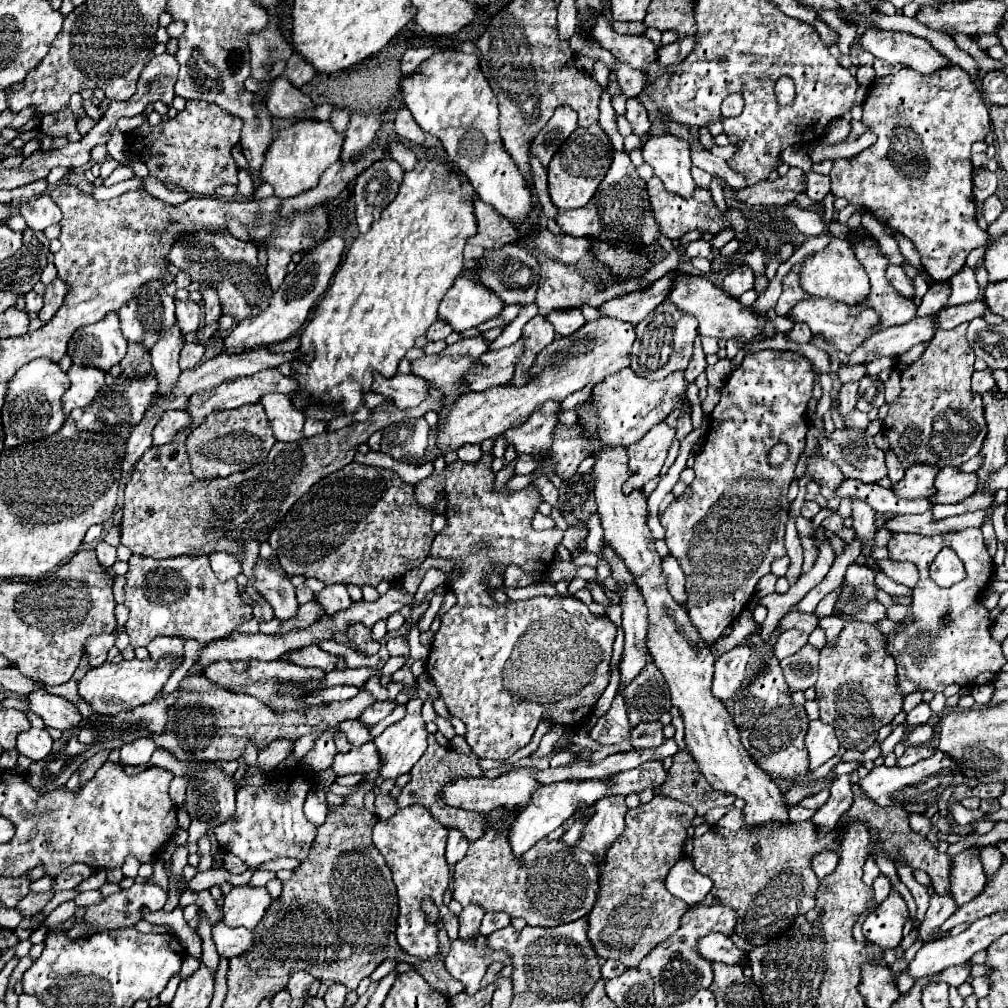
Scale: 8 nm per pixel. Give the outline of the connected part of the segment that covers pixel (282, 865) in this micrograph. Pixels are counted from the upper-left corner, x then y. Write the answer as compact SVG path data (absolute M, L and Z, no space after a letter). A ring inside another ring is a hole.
M277 858L262 864L258 868L277 873L280 870L295 870L297 866L299 866L299 860L295 860L295 858Z

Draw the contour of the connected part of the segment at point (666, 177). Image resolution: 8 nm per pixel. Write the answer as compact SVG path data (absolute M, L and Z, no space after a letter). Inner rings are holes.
M663 134L651 136L643 144L643 158L649 166L653 166L655 174L661 178L663 186L683 198L691 198L695 190L695 182L691 178L691 158L689 144Z

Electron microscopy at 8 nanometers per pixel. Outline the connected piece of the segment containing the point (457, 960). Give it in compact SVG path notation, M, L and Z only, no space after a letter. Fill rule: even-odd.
M477 934L473 940L453 940L445 958L445 968L453 978L465 984L467 994L479 990L479 982L493 962L501 962L501 952L487 946L487 936Z

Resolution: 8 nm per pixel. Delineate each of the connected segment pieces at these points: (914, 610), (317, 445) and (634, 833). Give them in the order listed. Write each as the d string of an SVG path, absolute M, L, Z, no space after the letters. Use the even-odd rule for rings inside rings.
M965 528L961 532L919 536L919 534L893 534L889 544L891 562L913 562L919 570L919 580L911 590L911 620L903 620L899 628L885 638L887 652L897 664L897 688L901 696L911 692L943 692L949 684L975 686L991 684L1001 672L1007 658L1003 656L1001 642L991 638L989 610L983 608L979 592L987 588L993 578L995 564L985 548L985 540L979 528ZM941 546L951 548L965 566L965 580L951 588L939 588L929 578L929 566L939 554Z
M435 386L429 388L427 398L409 410L399 410L395 404L385 404L385 406L377 406L371 410L371 416L365 422L355 422L339 432L333 434L321 434L315 438L305 438L301 442L295 444L275 444L273 450L269 452L267 460L259 466L255 466L253 470L235 474L235 476L227 476L223 480L195 480L195 476L191 476L189 470L189 456L185 450L183 442L171 442L165 446L151 446L137 462L131 480L125 486L125 502L123 502L123 522L120 524L121 540L120 543L127 548L133 550L133 554L145 556L145 558L155 558L155 560L163 560L163 558L175 558L175 556L209 556L213 552L225 550L231 554L239 554L243 560L243 574L249 578L249 584L243 588L253 600L263 600L253 588L251 588L251 564L255 564L255 560L259 558L259 544L263 540L267 540L271 528L275 528L275 524L287 514L287 510L303 496L309 492L309 488L319 482L321 478L329 476L331 472L341 470L343 466L347 466L355 452L357 446L367 442L369 436L377 430L383 430L385 426L389 426L393 422L393 418L405 416L405 418L421 418L425 416L429 410L439 412L443 406L443 392Z
M659 794L649 804L627 812L625 832L607 852L597 902L587 916L587 936L599 958L615 958L625 966L637 966L659 942L679 928L681 916L689 906L667 892L665 878L671 866L685 856L683 844L693 818L695 808Z

